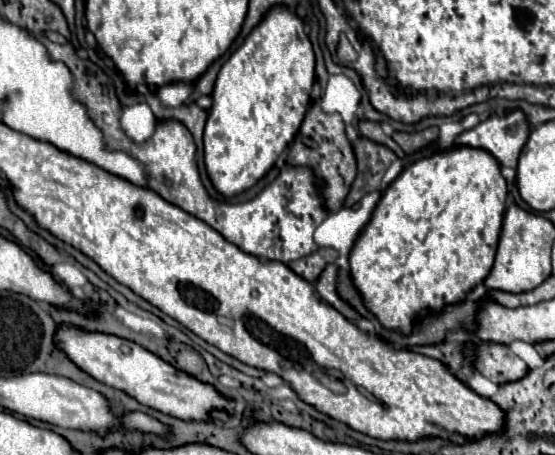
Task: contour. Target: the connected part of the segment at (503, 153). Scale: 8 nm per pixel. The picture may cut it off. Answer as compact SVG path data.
M514 109L504 117L490 117L476 127L460 133L456 145L468 145L490 151L502 167L516 169L518 157L526 145L532 125L522 109Z

